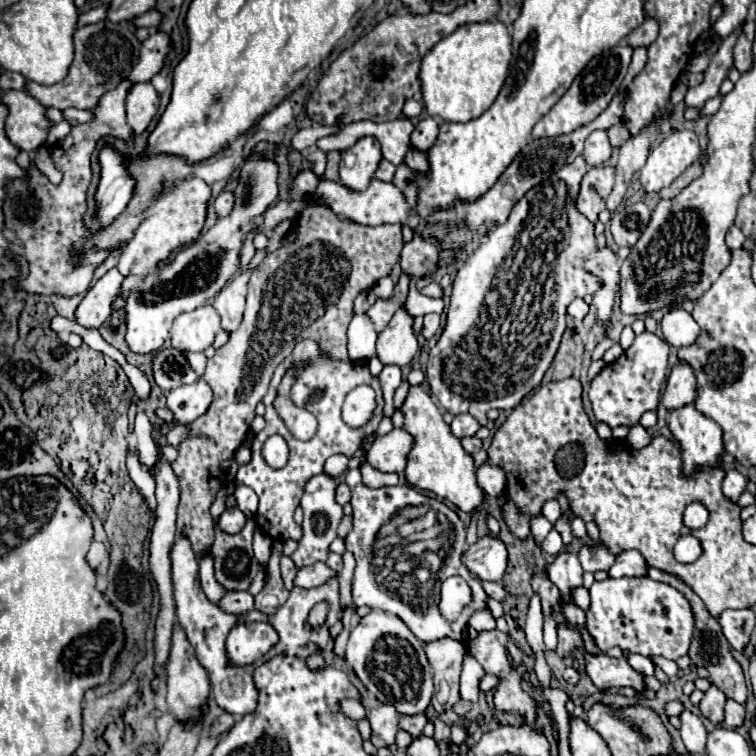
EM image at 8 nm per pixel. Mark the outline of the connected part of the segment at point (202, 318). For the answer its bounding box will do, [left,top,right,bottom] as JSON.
[170,304,220,352]

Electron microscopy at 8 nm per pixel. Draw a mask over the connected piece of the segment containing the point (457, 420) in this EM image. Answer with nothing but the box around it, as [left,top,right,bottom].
[450,414,480,438]

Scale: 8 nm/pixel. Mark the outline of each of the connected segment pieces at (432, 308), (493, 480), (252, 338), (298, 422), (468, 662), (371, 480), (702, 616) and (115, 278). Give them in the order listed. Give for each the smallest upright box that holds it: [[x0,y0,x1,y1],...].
[[404,284,444,316],[476,462,506,496],[172,200,402,554],[276,372,316,440],[460,656,486,702],[360,462,398,488],[648,568,746,704],[76,270,126,328]]

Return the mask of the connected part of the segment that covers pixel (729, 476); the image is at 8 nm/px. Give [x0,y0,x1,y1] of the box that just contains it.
[722,470,746,502]

